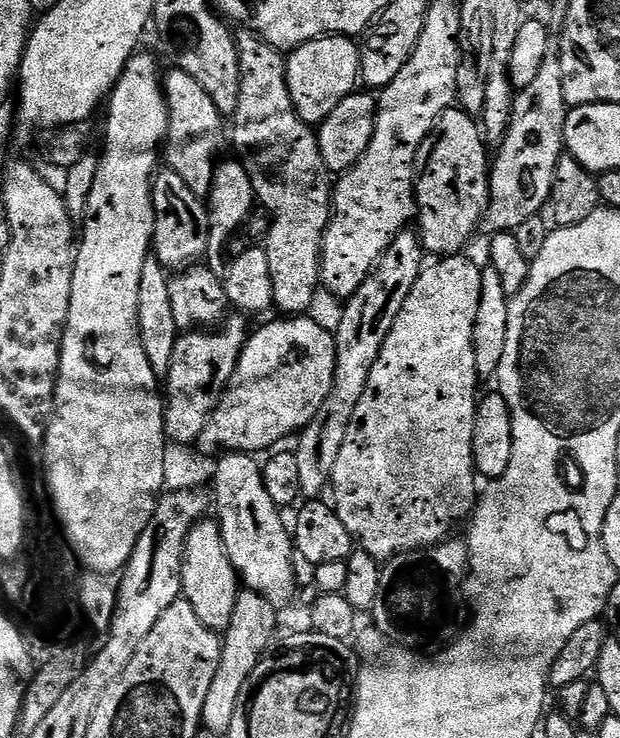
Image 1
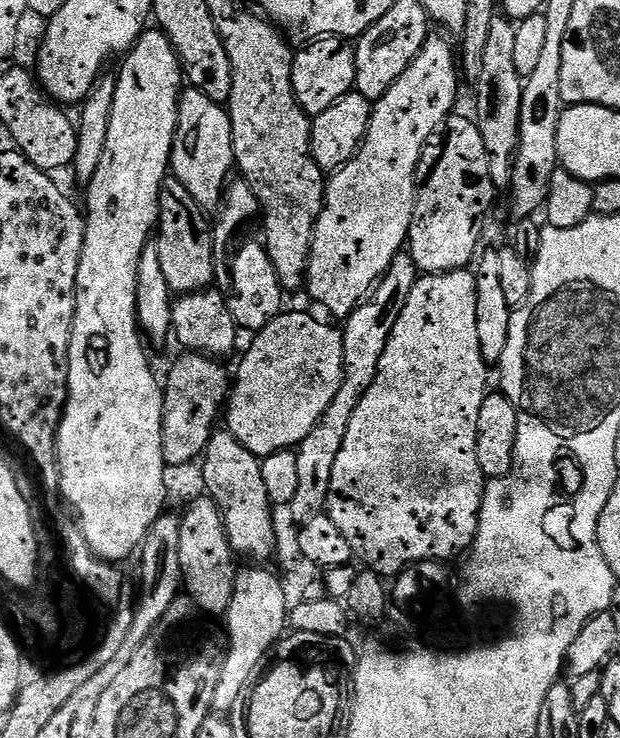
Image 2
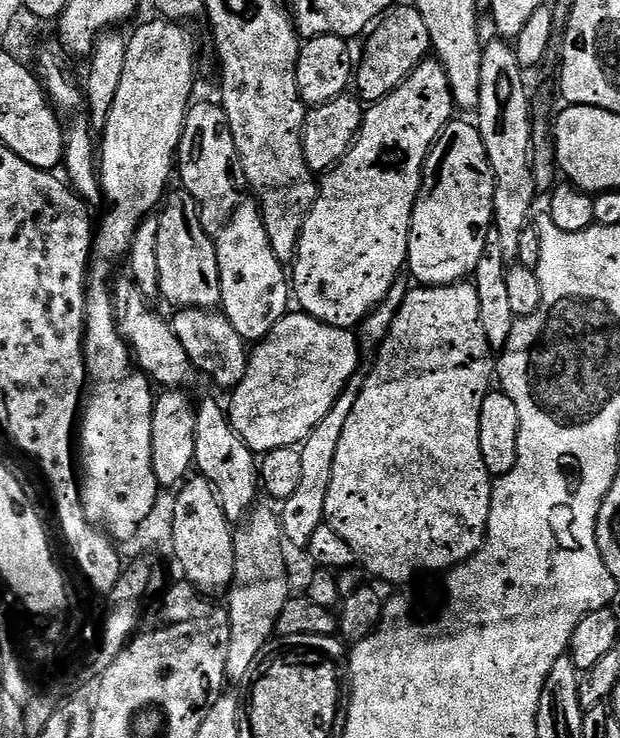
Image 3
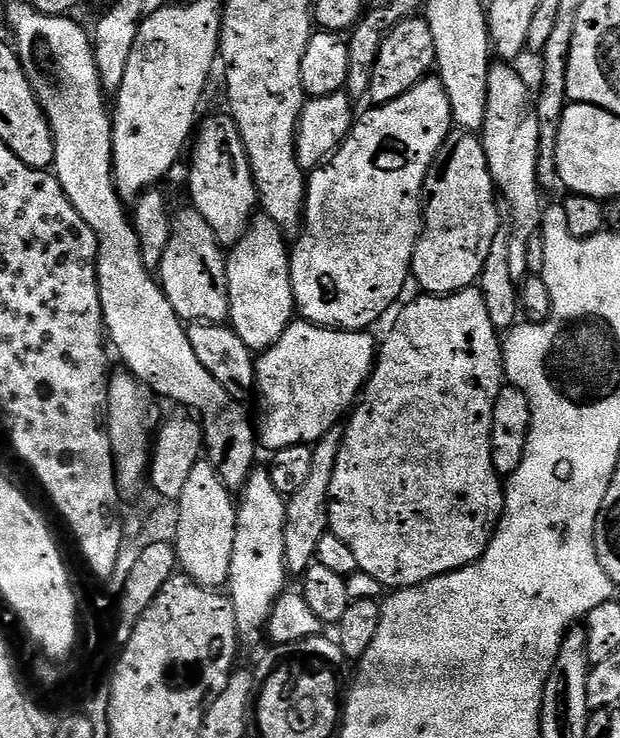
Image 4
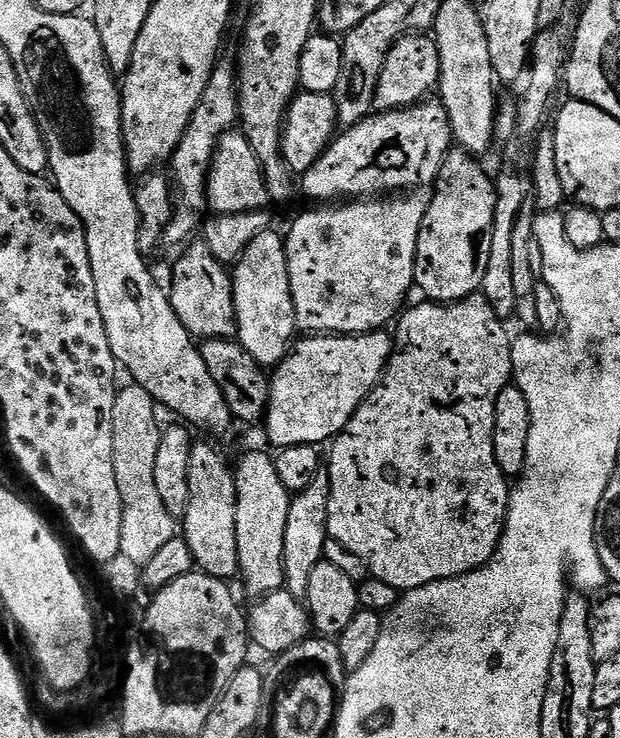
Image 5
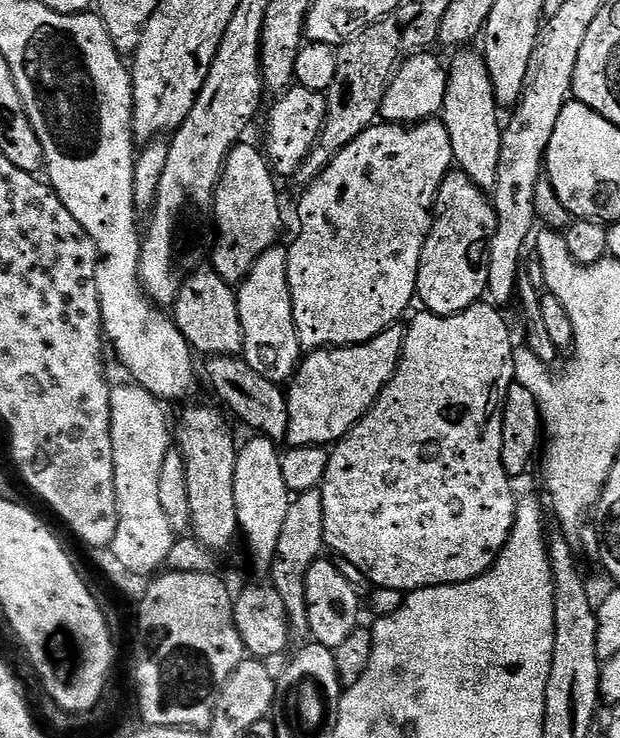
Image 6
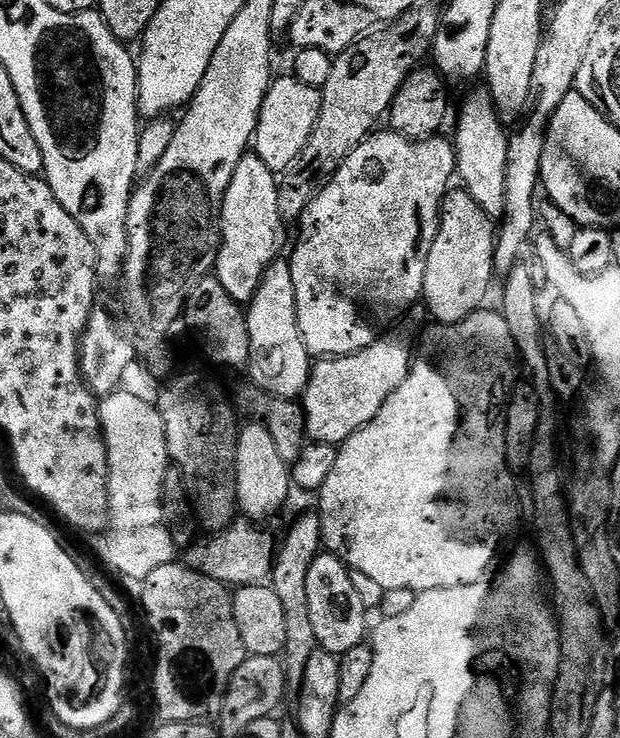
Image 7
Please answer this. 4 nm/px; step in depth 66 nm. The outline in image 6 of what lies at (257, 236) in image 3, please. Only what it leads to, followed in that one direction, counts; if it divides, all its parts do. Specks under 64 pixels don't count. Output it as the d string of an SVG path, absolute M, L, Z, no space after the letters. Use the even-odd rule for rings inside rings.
M278 244L269 248L256 260L247 278L240 281L236 300L244 335L242 359L254 370L258 370L262 378L284 386L300 367L302 349L292 313L292 295L288 285L288 251L281 246Z

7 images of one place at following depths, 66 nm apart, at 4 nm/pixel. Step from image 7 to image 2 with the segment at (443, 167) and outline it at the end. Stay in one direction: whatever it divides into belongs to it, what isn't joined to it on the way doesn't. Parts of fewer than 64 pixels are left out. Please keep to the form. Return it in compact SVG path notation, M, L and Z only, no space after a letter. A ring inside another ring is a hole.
M429 35L427 42L418 50L414 62L386 90L381 100L375 101L368 133L356 157L331 173L324 189L324 209L312 239L312 253L308 259L306 292L320 304L325 304L334 315L346 318L368 299L373 288L383 280L394 258L405 251L416 220L416 190L420 158L424 147L453 111L456 91L460 88L461 73L458 71L458 52L452 49L447 35Z

